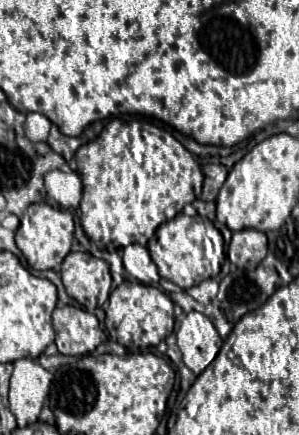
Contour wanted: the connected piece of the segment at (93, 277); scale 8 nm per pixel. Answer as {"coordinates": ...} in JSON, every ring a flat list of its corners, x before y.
{"coordinates":[[70,252,62,262,60,276,68,296,78,300,90,312,109,299,112,284,110,266,88,252]]}

